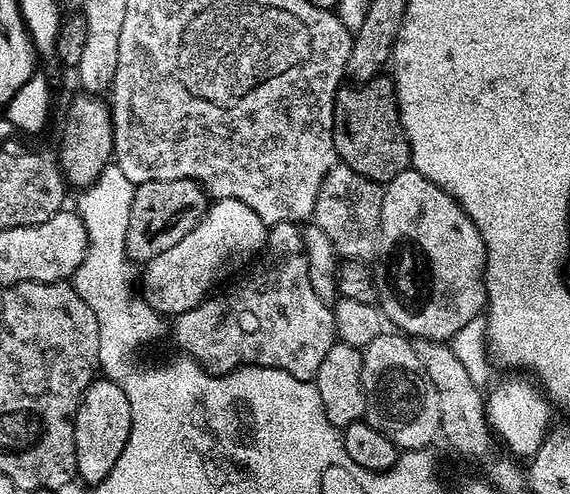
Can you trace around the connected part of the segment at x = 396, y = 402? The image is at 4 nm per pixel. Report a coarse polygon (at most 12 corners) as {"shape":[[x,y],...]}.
{"shape":[[412,341],[364,346],[364,421],[402,451],[432,447],[439,396]]}

